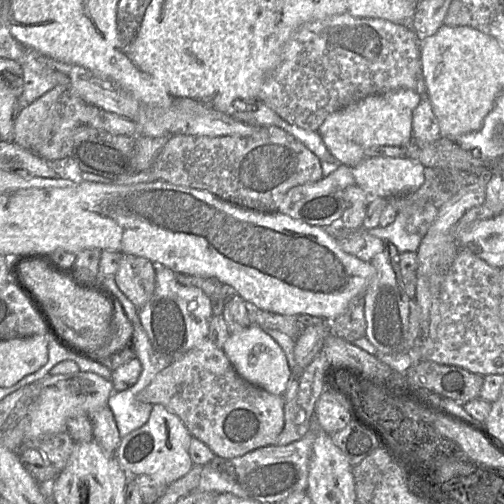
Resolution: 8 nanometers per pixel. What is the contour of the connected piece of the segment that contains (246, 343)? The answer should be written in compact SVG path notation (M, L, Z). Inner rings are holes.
M249 326L239 332L231 333L223 351L242 378L272 394L282 396L288 381L294 376L280 345L258 326Z

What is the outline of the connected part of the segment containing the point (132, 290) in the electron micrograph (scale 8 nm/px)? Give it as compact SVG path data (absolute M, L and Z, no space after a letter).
M123 254L114 277L119 289L138 309L154 294L156 271L153 263L146 258Z

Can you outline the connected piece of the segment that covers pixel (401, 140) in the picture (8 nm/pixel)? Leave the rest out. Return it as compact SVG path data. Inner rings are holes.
M399 89L359 100L327 117L319 128L330 153L343 165L353 167L367 158L367 151L379 146L404 147L413 138L413 112L421 102L416 90Z

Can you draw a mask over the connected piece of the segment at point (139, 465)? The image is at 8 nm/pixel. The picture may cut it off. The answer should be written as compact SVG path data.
M154 404L148 421L121 438L115 457L130 477L148 475L171 484L187 474L194 465L189 455L191 439L191 433L174 412L161 404Z

